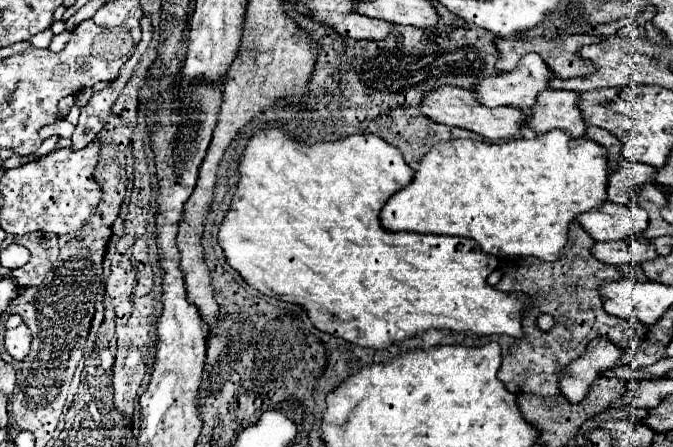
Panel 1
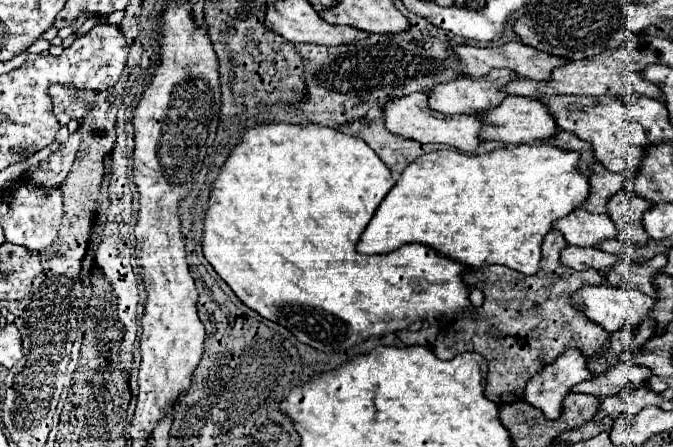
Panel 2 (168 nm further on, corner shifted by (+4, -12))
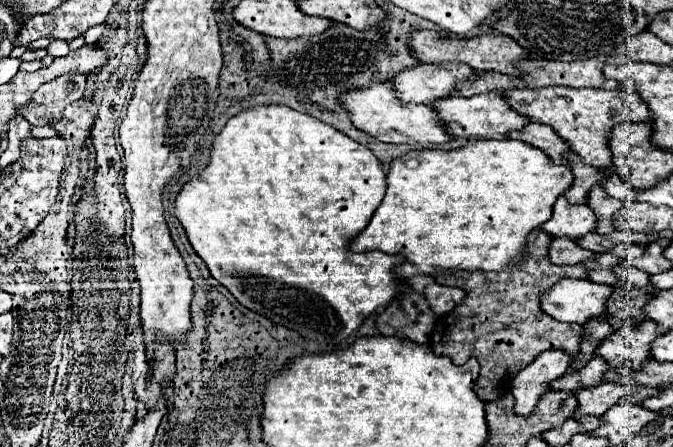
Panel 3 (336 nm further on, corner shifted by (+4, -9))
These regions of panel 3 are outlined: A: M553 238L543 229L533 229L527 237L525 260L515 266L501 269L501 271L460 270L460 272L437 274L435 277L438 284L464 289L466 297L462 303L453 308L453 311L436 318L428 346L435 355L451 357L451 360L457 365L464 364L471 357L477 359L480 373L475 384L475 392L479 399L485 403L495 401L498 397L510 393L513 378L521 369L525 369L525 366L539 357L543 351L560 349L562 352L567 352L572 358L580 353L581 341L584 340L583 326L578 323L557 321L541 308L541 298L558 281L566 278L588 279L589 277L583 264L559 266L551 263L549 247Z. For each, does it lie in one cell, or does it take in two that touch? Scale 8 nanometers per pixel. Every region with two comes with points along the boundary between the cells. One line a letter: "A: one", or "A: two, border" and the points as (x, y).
A: one

